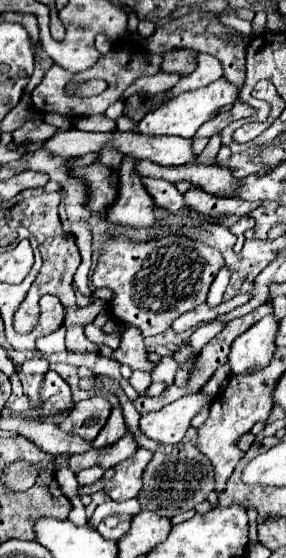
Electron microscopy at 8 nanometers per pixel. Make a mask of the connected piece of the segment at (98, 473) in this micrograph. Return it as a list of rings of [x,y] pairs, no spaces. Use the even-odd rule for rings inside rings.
[[[95,465],[95,467],[89,467],[89,469],[79,471],[77,473],[77,481],[79,481],[79,485],[87,485],[87,483],[99,481],[103,475],[105,475],[105,469],[101,465]]]

